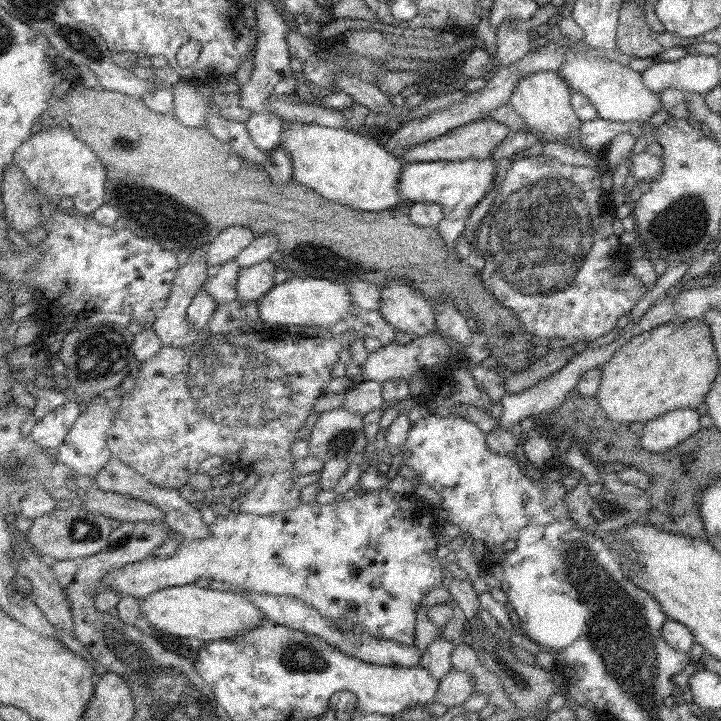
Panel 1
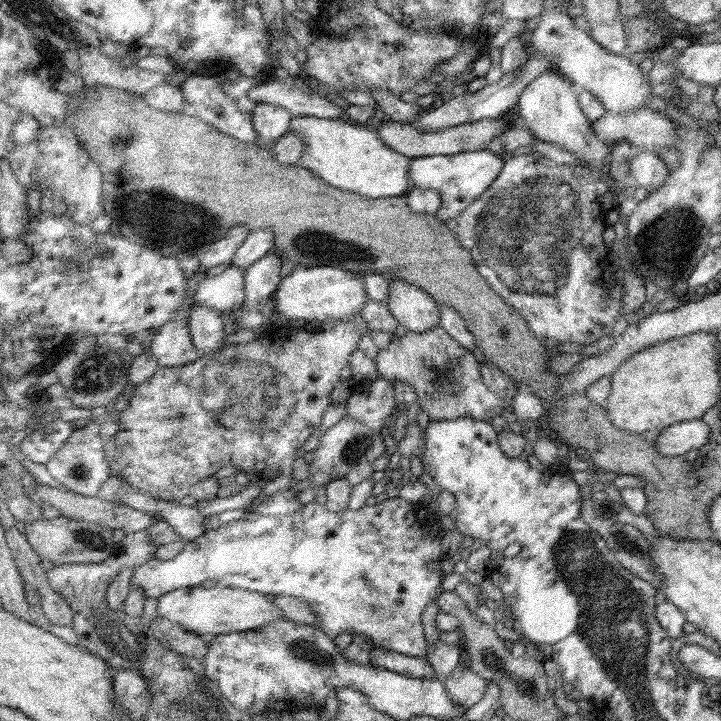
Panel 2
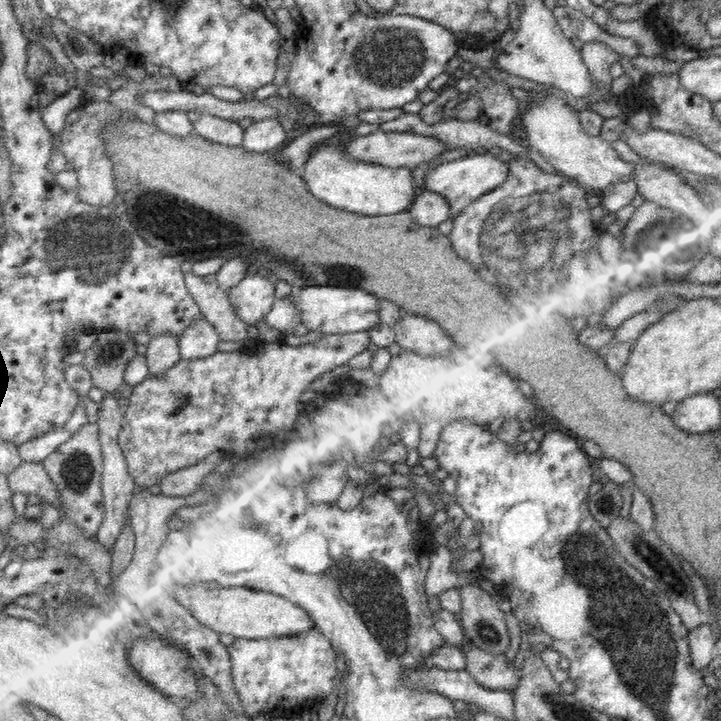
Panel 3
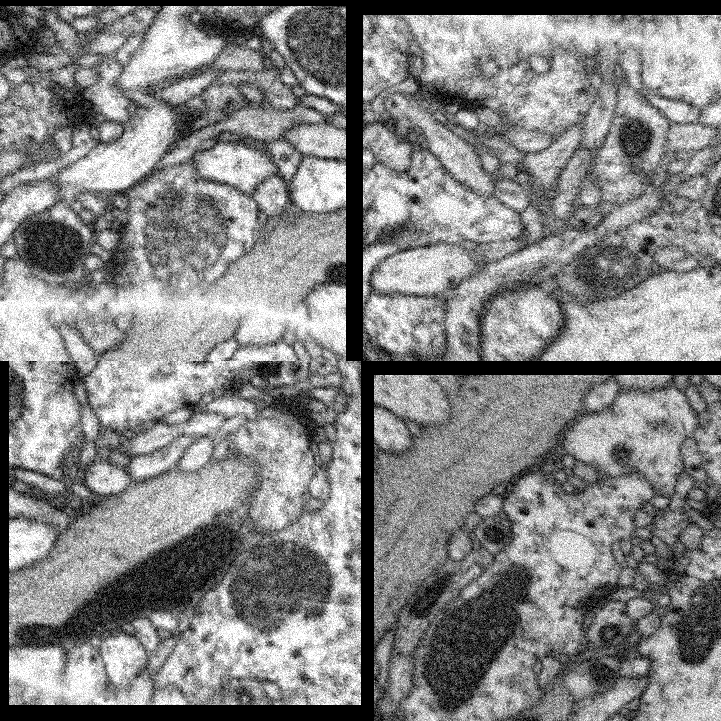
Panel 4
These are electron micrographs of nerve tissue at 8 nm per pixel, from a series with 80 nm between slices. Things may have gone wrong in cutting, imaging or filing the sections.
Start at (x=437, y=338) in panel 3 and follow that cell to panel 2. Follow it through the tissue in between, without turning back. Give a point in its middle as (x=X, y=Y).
(x=413, y=308)

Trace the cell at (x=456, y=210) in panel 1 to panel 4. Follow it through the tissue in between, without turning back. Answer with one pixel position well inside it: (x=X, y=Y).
(x=238, y=164)

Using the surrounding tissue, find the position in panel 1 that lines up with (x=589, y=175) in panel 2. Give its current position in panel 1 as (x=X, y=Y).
(x=592, y=174)

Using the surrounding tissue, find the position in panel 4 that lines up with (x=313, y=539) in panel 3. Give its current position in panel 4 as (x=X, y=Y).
(x=387, y=193)

